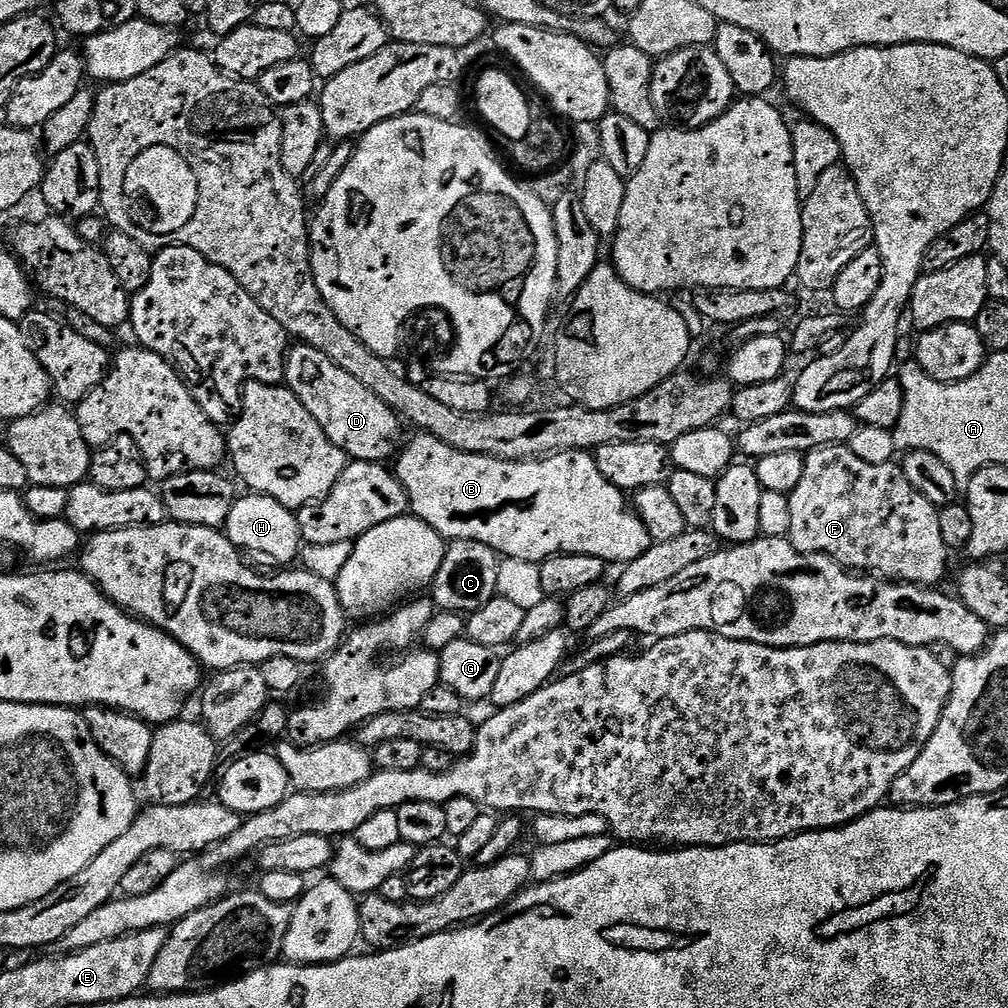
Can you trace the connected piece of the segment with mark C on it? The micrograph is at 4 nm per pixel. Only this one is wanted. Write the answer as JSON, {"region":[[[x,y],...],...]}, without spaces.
{"region":[[[454,540],[444,549],[442,564],[430,585],[430,599],[441,612],[471,614],[495,598],[501,557],[490,546],[473,540]]]}

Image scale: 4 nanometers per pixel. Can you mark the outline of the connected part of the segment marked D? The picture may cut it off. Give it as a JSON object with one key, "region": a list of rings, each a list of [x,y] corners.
{"region":[[[296,344],[289,349],[285,368],[285,385],[309,410],[323,433],[342,449],[352,460],[385,463],[399,449],[402,422],[380,398],[375,397],[366,386],[334,365],[322,351],[308,344]]]}

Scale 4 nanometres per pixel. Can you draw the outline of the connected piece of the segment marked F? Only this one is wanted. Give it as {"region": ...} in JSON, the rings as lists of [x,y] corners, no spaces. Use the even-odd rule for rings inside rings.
{"region":[[[831,444],[805,455],[802,478],[787,497],[790,506],[787,539],[791,540],[797,552],[822,554],[845,570],[875,574],[888,582],[936,586],[948,572],[950,553],[942,542],[938,527],[940,509],[930,502],[930,498],[922,498],[922,494],[910,486],[899,463],[862,462],[862,458],[849,450],[847,444]]]}

